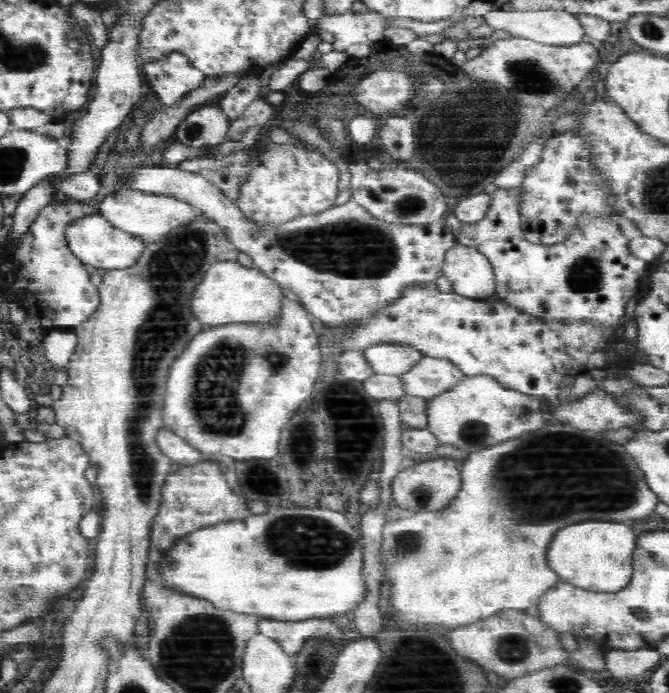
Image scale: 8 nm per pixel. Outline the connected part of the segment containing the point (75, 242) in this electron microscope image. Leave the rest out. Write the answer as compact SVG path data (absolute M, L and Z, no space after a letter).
M99 213L74 222L74 225L66 230L66 238L69 240L71 251L79 260L106 272L134 269L134 266L141 262L146 251L144 239L123 230L118 230Z

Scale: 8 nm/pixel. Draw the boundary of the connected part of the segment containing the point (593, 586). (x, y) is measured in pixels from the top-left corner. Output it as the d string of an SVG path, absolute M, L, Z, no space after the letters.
M614 522L579 523L558 531L548 550L548 562L561 580L581 589L616 593L632 582L634 552L640 532L629 524Z

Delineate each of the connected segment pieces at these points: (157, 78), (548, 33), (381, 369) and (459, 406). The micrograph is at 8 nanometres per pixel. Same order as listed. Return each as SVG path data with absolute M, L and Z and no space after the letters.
M170 52L158 58L141 58L141 70L144 78L144 83L147 83L152 92L158 97L158 100L163 105L172 104L177 98L180 98L185 92L196 88L202 84L205 74L200 72L190 59L184 54L178 52Z
M502 8L486 12L480 19L495 29L502 29L514 37L532 40L548 46L574 46L582 42L586 36L584 26L576 15L564 10L528 10L504 11Z
M384 341L364 349L366 359L376 369L376 374L404 377L418 362L426 358L426 353L406 343Z
M487 375L465 376L453 390L429 399L429 403L427 428L439 442L452 444L468 454L540 430L542 420L546 420L535 398L504 387Z

